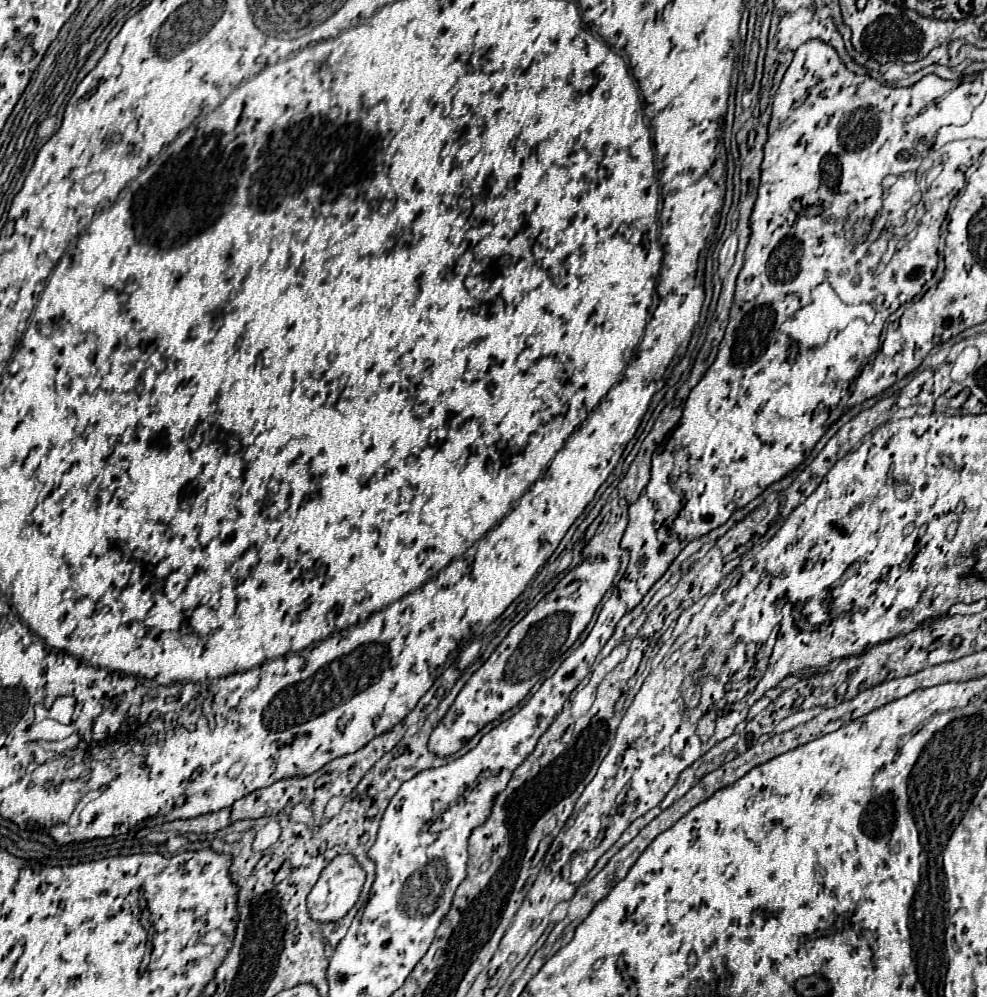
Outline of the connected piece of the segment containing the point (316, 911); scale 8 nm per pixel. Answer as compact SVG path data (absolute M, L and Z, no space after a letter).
M338 854L332 862L320 872L318 882L314 884L312 892L308 894L308 912L318 922L332 922L342 918L358 900L362 884L366 880L364 870L360 868L358 860L352 854Z

